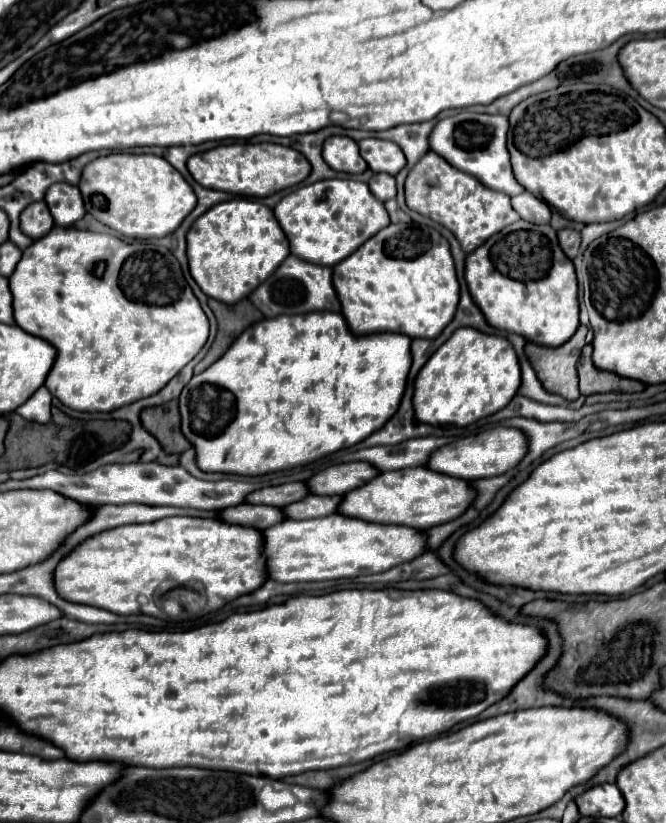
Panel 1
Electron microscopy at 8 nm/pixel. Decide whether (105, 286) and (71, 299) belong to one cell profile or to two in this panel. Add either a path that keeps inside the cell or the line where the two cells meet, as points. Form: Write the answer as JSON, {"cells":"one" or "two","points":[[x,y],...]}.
{"cells":"one","points":[[88,295]]}

